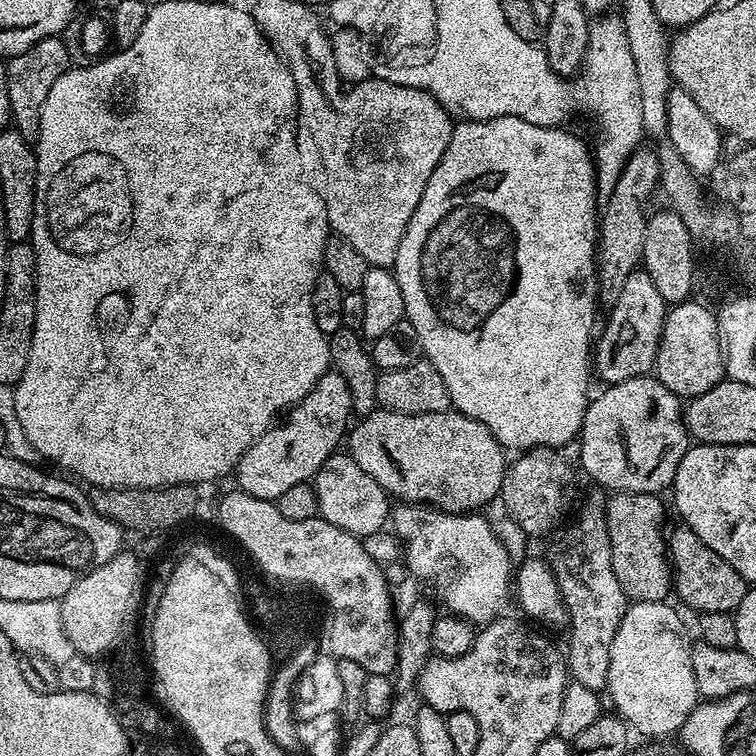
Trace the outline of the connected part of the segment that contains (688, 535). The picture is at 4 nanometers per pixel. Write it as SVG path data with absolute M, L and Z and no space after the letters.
M679 526L667 533L668 559L672 565L672 583L675 595L680 595L684 604L689 604L696 614L705 612L731 612L735 613L736 607L742 602L742 598L750 587L747 580L722 558L722 554L714 554L694 530L687 526Z

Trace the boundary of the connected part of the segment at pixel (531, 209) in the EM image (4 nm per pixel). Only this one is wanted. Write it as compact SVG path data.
M503 116L493 120L466 120L461 119L452 129L452 137L446 146L446 154L434 166L434 174L430 174L430 182L426 182L426 190L422 190L422 198L406 226L406 234L402 234L402 242L398 242L398 254L394 271L398 286L402 286L402 302L404 303L405 317L414 326L414 334L420 340L420 351L442 374L442 382L446 382L446 390L452 399L452 408L462 413L464 416L474 418L474 422L482 422L494 438L498 440L505 450L518 448L517 450L527 450L538 447L563 449L573 443L579 437L580 427L584 421L584 415L590 403L588 396L588 372L590 376L590 357L594 352L594 332L592 327L596 324L596 308L598 309L598 281L596 278L596 250L598 247L598 200L596 204L596 180L598 184L598 173L594 163L593 153L589 150L578 137L572 132L567 132L567 127L557 126L547 128L546 126L534 126L534 122L522 122L522 118L513 116Z

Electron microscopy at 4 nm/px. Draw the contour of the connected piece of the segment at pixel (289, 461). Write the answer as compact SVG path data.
M335 370L325 372L322 378L318 378L318 382L312 387L310 394L306 394L306 398L299 400L283 417L285 420L281 428L279 426L269 428L254 441L250 450L246 450L246 454L242 454L242 458L236 463L234 469L235 487L246 494L254 494L254 498L275 502L282 494L286 494L286 490L291 490L292 487L299 484L309 483L322 466L322 462L326 462L326 458L330 458L339 449L336 448L339 444L341 447L353 416L352 395L350 386L346 386L346 378L342 378Z

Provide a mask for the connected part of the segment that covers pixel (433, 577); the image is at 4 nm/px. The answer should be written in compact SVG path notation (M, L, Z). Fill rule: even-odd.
M400 502L391 509L390 528L403 544L403 563L408 563L409 570L418 579L436 587L441 602L448 607L445 609L451 615L463 616L464 619L471 620L473 625L483 626L505 611L504 603L508 600L508 594L510 598L510 585L514 580L514 564L491 529L487 515L442 512L439 508L423 504Z

